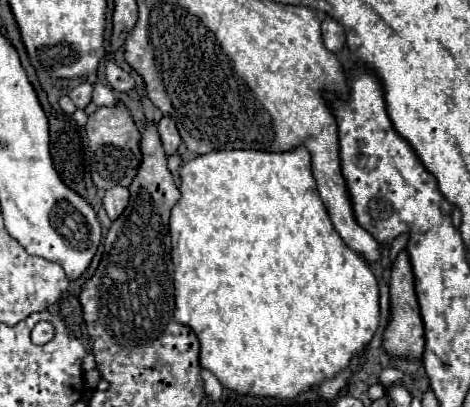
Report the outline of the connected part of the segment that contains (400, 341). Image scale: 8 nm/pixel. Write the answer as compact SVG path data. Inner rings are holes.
M403 249L397 259L393 261L393 271L391 271L391 321L385 331L385 349L389 355L407 355L419 359L423 349L425 349L425 327L419 311L419 301L415 293L415 277L413 277L413 267L409 261L407 251Z

